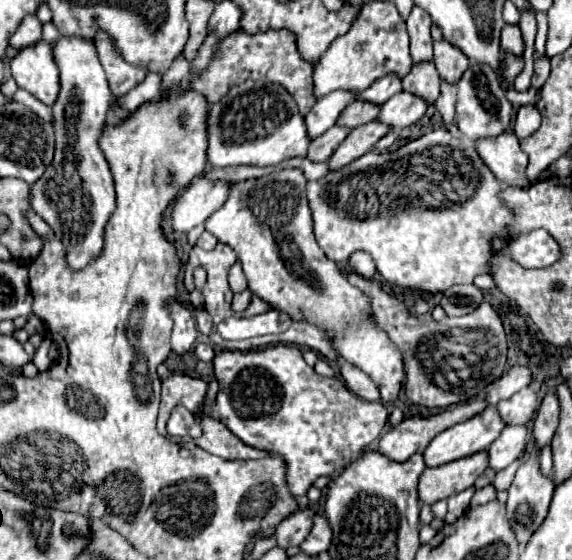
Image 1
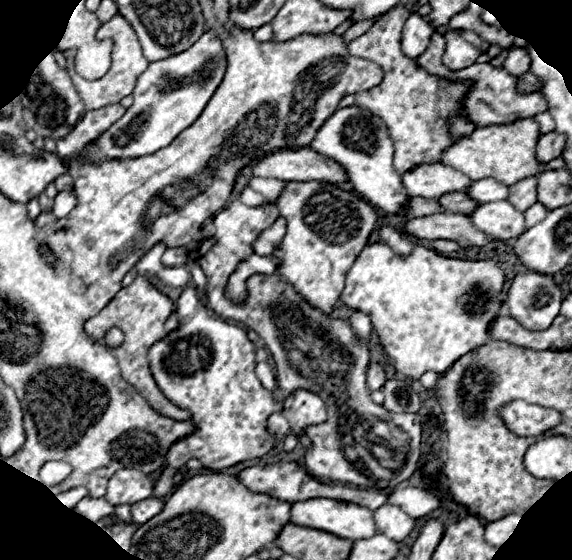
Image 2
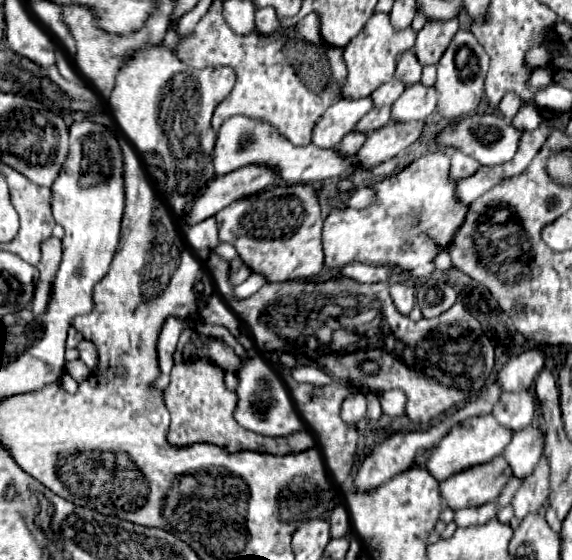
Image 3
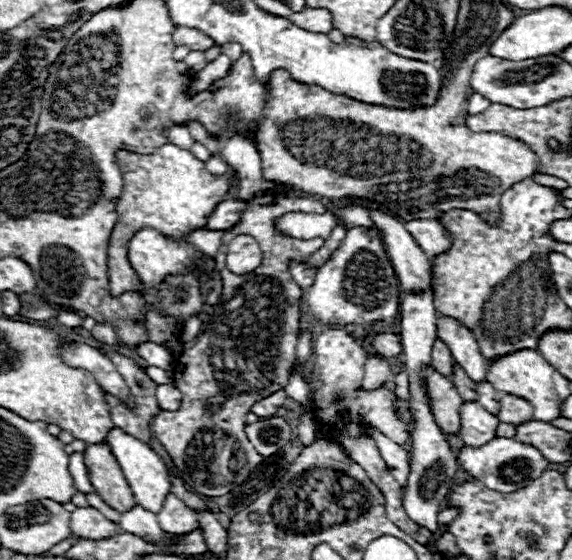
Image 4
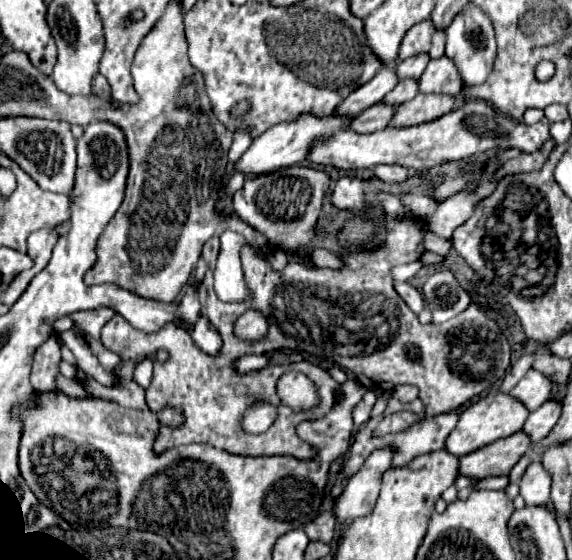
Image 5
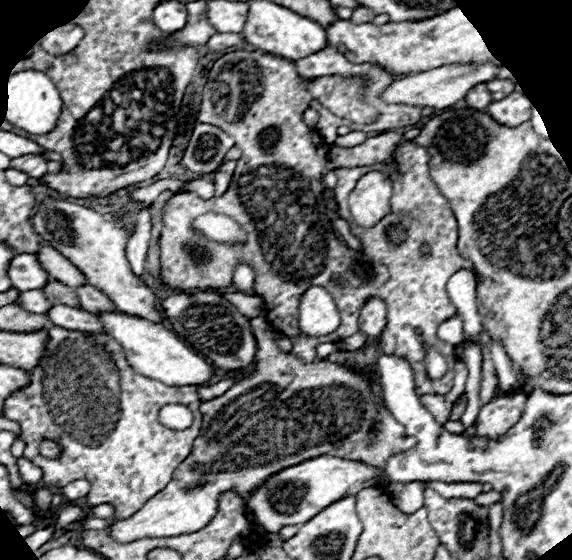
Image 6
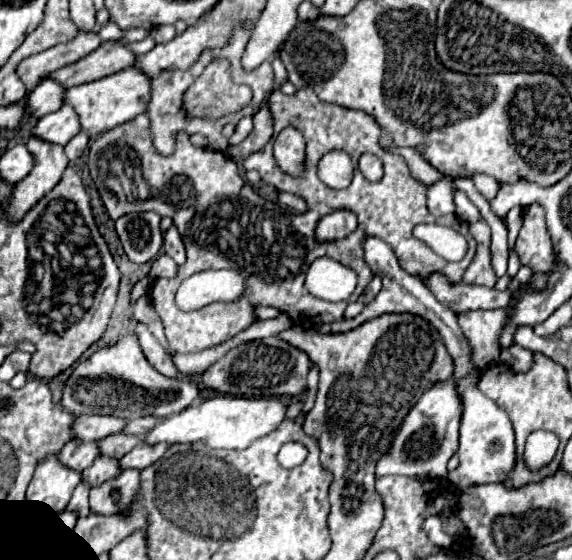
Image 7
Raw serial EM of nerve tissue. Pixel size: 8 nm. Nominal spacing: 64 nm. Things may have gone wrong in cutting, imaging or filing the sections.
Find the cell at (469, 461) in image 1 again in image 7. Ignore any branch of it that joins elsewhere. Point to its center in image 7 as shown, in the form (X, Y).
(111, 56)

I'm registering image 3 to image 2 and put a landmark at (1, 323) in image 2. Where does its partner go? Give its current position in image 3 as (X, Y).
(105, 484)

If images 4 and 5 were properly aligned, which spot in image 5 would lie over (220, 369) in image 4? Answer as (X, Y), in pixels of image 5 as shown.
(374, 344)

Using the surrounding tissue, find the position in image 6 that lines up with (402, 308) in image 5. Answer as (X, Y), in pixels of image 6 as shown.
(237, 172)

